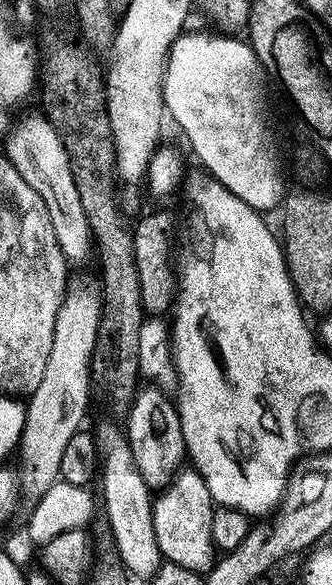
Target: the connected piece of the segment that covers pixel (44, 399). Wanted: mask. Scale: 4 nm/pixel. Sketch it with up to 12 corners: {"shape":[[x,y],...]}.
{"shape":[[64,293],[45,375],[25,401],[17,481],[31,499],[60,480],[91,405],[101,309]]}

